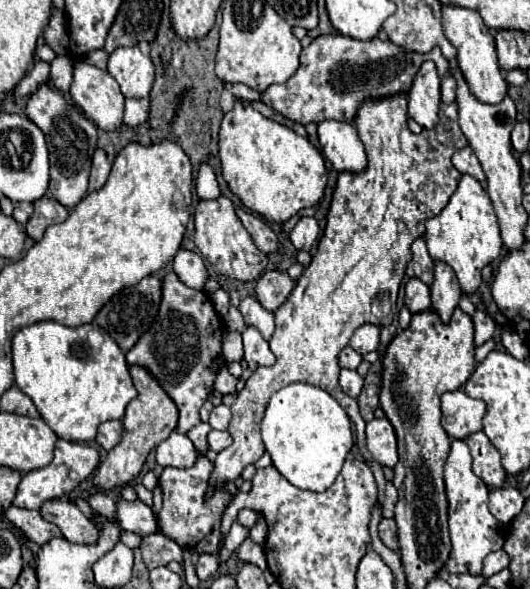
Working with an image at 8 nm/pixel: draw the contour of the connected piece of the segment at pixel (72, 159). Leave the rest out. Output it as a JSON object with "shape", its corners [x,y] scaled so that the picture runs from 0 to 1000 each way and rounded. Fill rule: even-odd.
{"shape":[[[77,143],[70,156],[55,163],[51,197],[81,217],[81,228],[89,231],[92,248],[92,272],[96,272],[96,312],[92,323],[104,333],[111,346],[123,353],[142,353],[157,333],[164,333],[164,309],[168,309],[168,285],[172,285],[172,265],[183,251],[183,214],[160,200],[157,190],[149,190],[142,180],[130,180],[119,163],[104,160],[92,143]]]}

